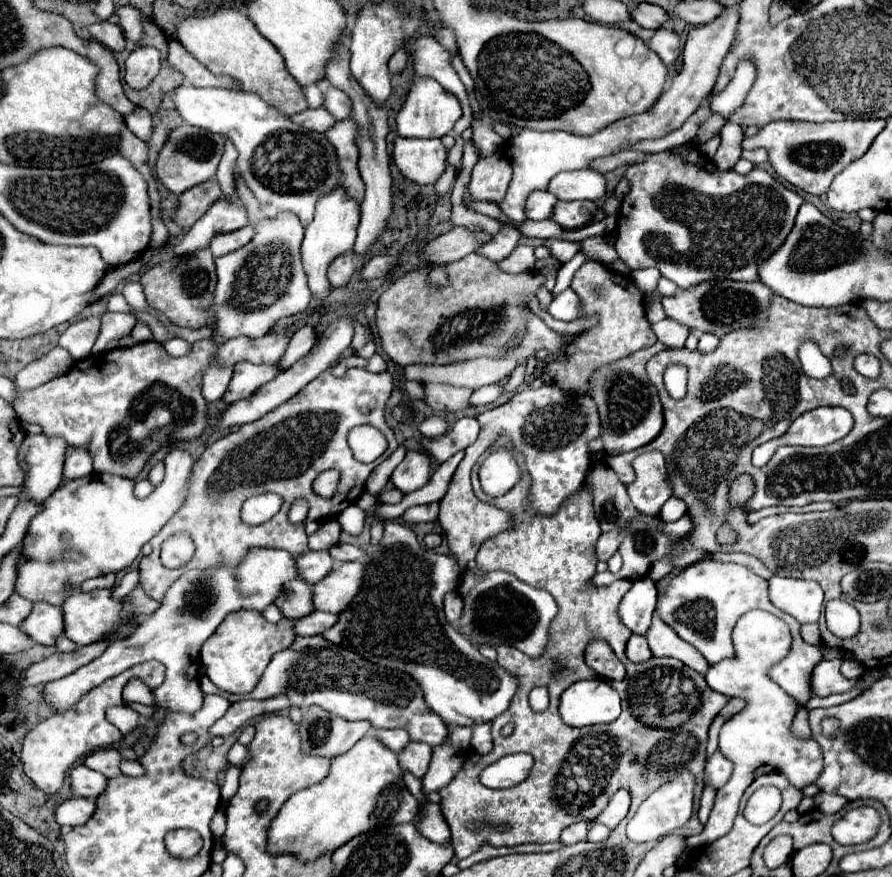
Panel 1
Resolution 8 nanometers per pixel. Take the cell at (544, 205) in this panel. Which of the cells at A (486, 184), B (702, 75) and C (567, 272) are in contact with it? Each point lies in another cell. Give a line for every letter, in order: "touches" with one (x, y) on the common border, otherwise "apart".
A: apart
B: touches (527, 199)
C: apart

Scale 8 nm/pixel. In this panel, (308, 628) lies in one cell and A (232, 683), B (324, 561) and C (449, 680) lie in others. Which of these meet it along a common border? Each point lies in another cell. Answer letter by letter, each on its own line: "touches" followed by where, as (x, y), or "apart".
A: touches (294, 628)
B: apart
C: touches (329, 612)

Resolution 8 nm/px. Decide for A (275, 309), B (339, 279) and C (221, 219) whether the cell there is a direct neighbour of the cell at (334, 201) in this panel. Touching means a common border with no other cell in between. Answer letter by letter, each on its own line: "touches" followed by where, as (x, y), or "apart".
A: touches (302, 266)
B: touches (330, 267)
C: apart

